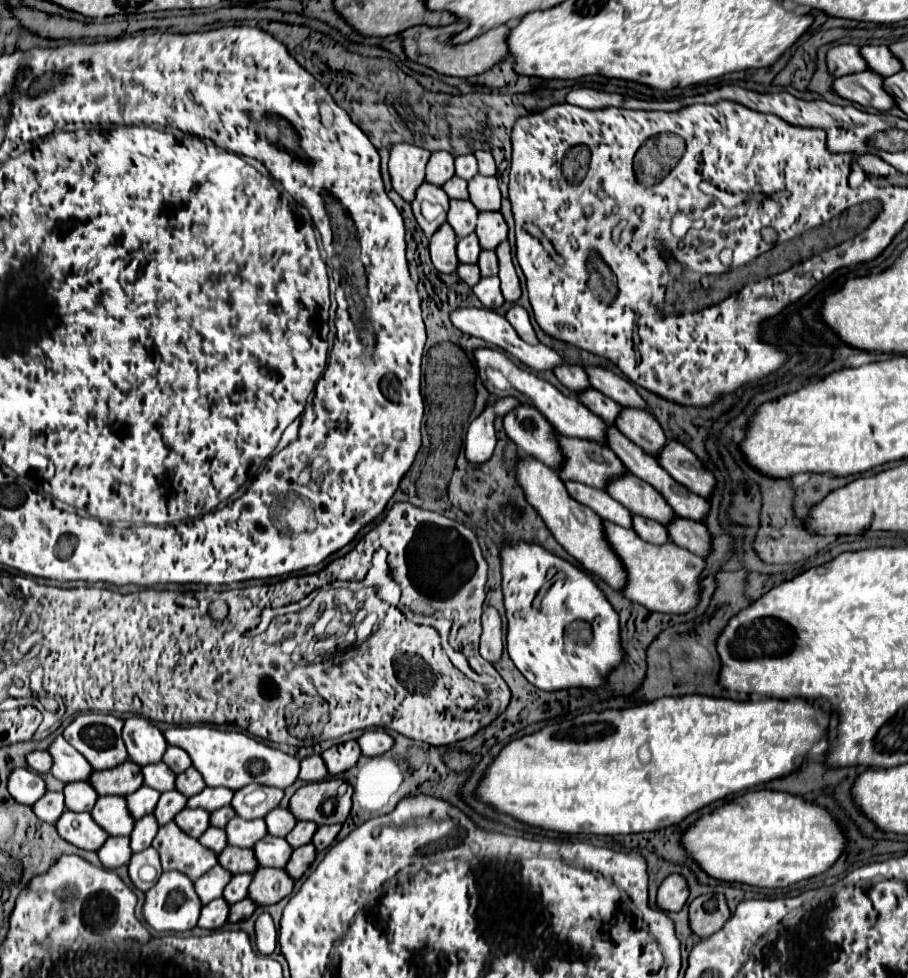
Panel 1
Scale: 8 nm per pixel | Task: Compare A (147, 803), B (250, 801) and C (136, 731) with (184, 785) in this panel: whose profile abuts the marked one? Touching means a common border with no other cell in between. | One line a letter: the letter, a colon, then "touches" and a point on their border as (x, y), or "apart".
A: apart
B: apart
C: apart

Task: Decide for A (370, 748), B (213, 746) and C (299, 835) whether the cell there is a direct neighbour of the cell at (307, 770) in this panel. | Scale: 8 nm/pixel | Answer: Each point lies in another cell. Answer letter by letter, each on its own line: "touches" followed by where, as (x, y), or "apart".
A: apart
B: touches (299, 769)
C: apart

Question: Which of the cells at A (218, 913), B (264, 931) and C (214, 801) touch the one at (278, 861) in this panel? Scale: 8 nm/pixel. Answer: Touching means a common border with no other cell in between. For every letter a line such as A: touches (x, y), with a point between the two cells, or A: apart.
A: apart
B: apart
C: apart

